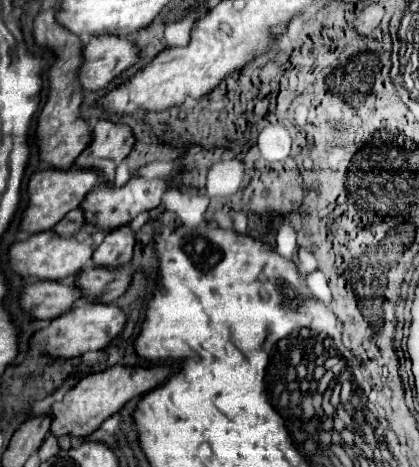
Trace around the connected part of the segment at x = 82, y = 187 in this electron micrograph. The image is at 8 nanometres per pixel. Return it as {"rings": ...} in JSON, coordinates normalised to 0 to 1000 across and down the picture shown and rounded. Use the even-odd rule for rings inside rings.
{"rings":[[[172,355],[167,364],[138,364],[138,360],[115,360],[86,368],[72,390],[67,390],[67,445],[57,454],[53,471],[53,497],[105,497],[124,493],[167,450],[191,445],[200,420],[239,390],[239,368],[220,360],[186,360]]]}

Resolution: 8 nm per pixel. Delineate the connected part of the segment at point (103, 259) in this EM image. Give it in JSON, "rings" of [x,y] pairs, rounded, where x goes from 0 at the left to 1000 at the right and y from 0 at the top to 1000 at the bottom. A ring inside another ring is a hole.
{"rings":[[[296,480],[253,501],[248,518],[229,531],[229,548],[220,552],[220,561],[239,570],[305,565],[315,557],[320,522],[325,522],[320,497],[310,493],[310,480]]]}

